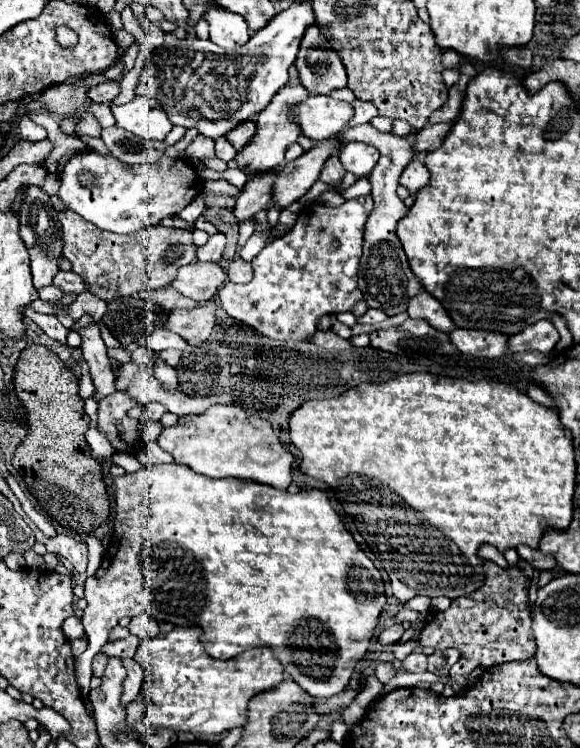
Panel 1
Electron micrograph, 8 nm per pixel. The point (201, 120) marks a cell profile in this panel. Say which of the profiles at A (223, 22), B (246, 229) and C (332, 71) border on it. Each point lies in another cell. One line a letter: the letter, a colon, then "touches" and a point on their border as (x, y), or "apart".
A: touches (238, 49)
B: apart
C: touches (300, 42)

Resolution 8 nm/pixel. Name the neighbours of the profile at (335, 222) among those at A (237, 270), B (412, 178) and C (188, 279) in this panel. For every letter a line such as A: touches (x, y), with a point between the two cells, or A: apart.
A: touches (247, 281)
B: apart
C: touches (220, 288)

